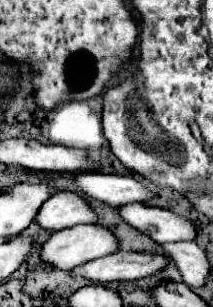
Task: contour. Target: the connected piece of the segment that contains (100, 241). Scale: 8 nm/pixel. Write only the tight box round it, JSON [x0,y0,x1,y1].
[40,224,118,270]

